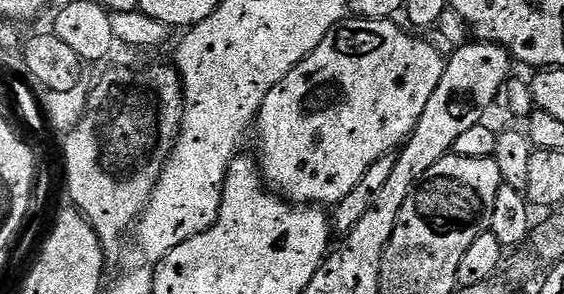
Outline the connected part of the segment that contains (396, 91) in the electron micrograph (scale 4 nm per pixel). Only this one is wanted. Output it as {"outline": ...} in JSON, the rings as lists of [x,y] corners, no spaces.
{"outline":[[[347,18],[337,27],[333,27],[328,33],[328,37],[324,37],[324,41],[320,41],[320,45],[316,45],[314,52],[304,61],[300,61],[300,65],[296,65],[292,69],[292,73],[288,73],[288,77],[280,80],[270,90],[268,97],[264,97],[256,120],[258,151],[263,155],[263,159],[260,159],[260,171],[271,188],[277,189],[283,196],[289,197],[295,204],[333,205],[339,203],[344,197],[348,197],[348,193],[352,193],[352,189],[356,189],[360,177],[364,177],[364,173],[368,173],[371,165],[380,161],[380,157],[397,152],[416,129],[416,125],[420,121],[420,113],[424,113],[424,105],[428,105],[428,97],[432,97],[432,93],[436,93],[436,85],[440,85],[440,77],[446,68],[446,59],[432,44],[425,43],[424,40],[417,39],[414,35],[409,35],[409,33],[414,33],[407,30],[405,26],[403,26],[404,28],[397,27],[396,24],[397,22],[388,19]]]}

